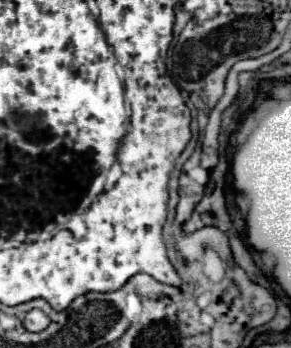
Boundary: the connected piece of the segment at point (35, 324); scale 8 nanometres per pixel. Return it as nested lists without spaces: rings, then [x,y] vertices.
[[[32,309],[32,311],[28,311],[26,317],[24,317],[24,327],[26,327],[28,331],[42,331],[42,329],[46,329],[46,325],[50,325],[50,319],[48,319],[46,313],[40,311],[40,309]]]

